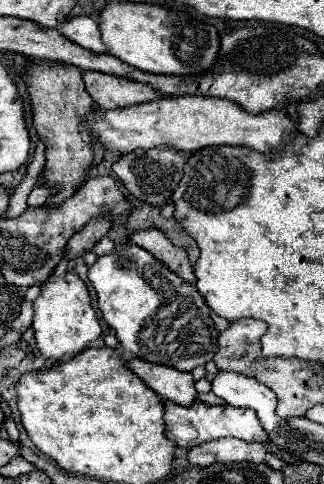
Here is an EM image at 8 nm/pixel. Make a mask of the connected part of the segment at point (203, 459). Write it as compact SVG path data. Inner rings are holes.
M237 438L211 440L207 444L199 444L187 450L187 460L191 466L205 468L215 462L265 462L267 444L259 442L243 442Z

